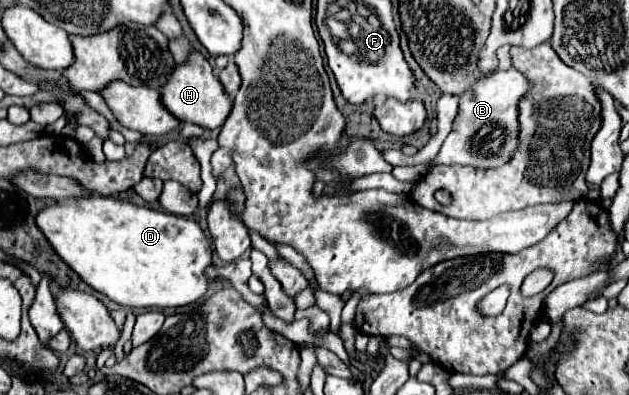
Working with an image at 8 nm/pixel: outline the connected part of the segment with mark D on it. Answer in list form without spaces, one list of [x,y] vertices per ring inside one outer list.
[[[117,197],[59,201],[37,215],[39,229],[79,277],[119,305],[175,309],[197,303],[209,289],[205,267],[213,265],[211,241],[197,221],[135,205]]]

